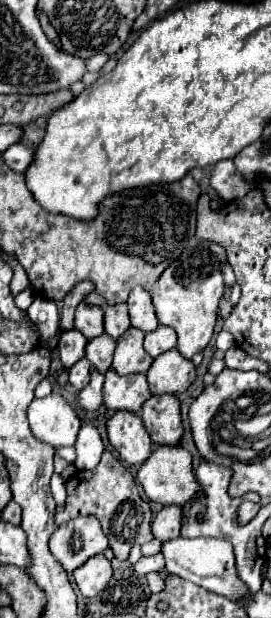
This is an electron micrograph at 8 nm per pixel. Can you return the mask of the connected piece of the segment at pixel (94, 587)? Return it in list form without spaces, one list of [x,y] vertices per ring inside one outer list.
[[[104,554],[90,558],[84,566],[74,570],[74,582],[78,584],[84,596],[96,596],[98,592],[102,592],[110,582],[110,578],[112,578],[112,566],[104,558]]]

